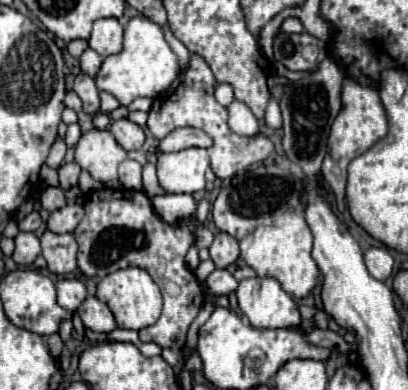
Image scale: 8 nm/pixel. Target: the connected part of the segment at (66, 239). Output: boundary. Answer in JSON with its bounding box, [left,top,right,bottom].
[40,230,78,274]

